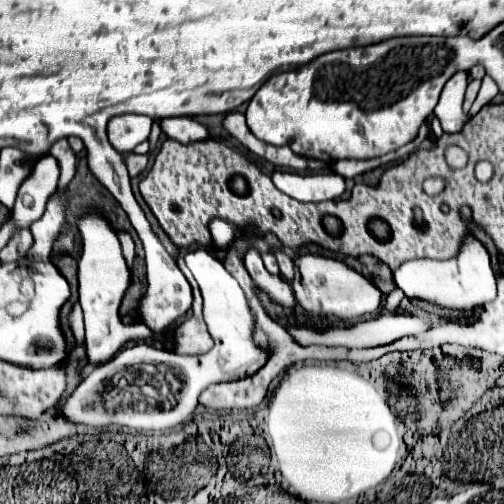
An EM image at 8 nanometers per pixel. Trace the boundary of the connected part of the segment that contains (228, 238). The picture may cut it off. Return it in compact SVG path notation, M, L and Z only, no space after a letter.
M216 217L216 219L210 221L208 229L210 229L210 235L212 235L212 245L214 245L216 249L220 249L220 251L224 251L224 249L234 249L232 246L228 248L228 245L230 245L230 243L234 241L234 237L236 237L236 231L234 231L234 225L232 225L232 223Z

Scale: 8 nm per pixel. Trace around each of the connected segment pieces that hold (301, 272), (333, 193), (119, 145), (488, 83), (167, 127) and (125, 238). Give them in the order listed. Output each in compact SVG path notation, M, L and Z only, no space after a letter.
M306 253L294 259L294 268L294 280L297 281L296 299L308 313L314 313L320 317L334 315L338 319L348 321L348 319L356 319L380 309L382 291L368 277L348 267L344 261Z
M276 171L272 175L274 185L298 199L298 201L336 201L346 191L344 177L330 173L330 175L298 175L298 173L282 173Z
M118 115L108 123L108 139L116 151L132 151L150 137L152 119L142 115Z
M484 77L482 79L482 87L480 87L480 93L478 93L478 97L476 97L476 101L474 101L474 105L472 105L472 109L470 109L470 117L474 117L484 105L488 105L494 97L498 95L498 87L496 87L496 83L494 83L494 79L492 77Z
M190 117L166 119L160 125L162 125L162 131L170 139L176 139L180 143L196 143L196 141L208 141L210 139L208 129L202 123L198 123L198 121L190 119Z
M118 233L120 235L120 241L122 241L122 251L124 251L124 257L128 261L128 265L132 265L132 259L134 259L134 241L130 239L128 233Z

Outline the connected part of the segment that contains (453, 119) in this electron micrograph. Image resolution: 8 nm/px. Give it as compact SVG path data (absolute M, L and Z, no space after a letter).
M460 71L458 75L452 75L452 79L442 89L434 115L438 117L444 133L460 133L464 123L468 121L468 115L462 111L466 85L468 85L468 73Z

